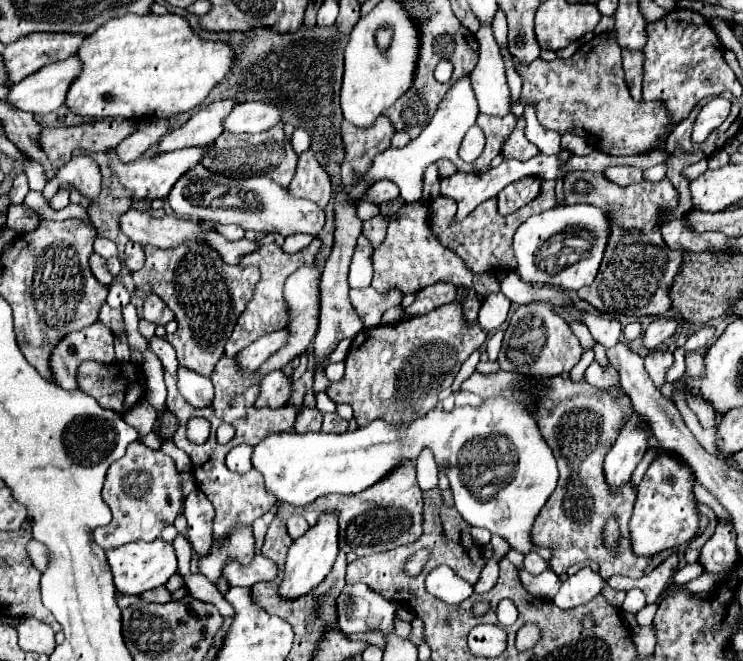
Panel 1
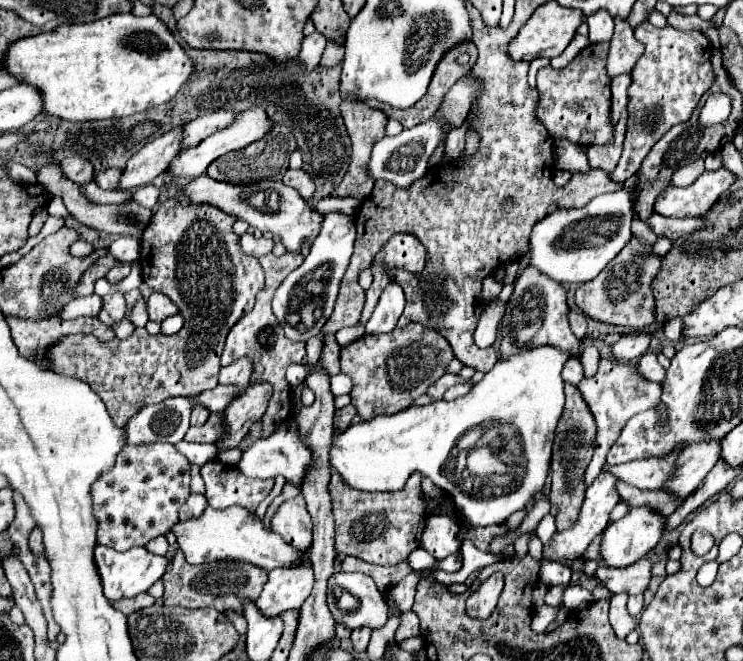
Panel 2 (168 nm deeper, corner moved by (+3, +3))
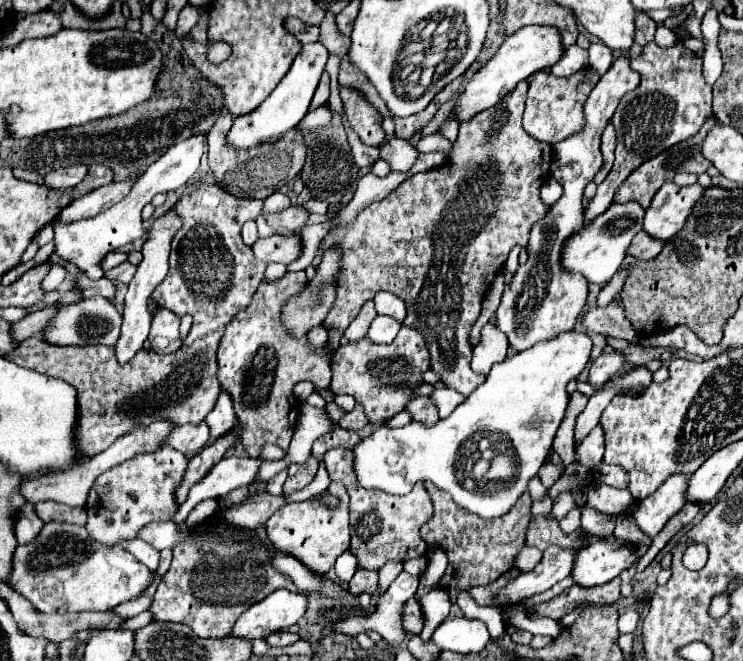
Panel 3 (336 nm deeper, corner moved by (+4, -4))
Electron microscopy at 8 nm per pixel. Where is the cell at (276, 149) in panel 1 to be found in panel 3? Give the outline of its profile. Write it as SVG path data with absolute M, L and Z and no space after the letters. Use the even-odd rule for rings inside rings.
M220 109L220 115L207 135L208 163L214 171L216 181L236 197L250 197L250 199L266 199L268 195L276 193L282 185L290 183L306 163L306 143L300 131L292 129L284 133L284 137L276 143L264 143L260 147L252 147L250 151L238 151L228 147L226 134L232 126L234 117L226 109Z

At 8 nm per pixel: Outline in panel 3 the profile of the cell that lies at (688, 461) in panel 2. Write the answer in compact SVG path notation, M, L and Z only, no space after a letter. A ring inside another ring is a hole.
M672 475L662 483L662 487L656 489L656 493L634 507L632 517L642 533L656 537L664 523L684 507L686 485L688 475Z

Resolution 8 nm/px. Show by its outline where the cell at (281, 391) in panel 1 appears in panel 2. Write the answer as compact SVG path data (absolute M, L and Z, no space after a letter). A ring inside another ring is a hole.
M253 384L249 390L243 392L243 396L233 400L229 408L225 408L223 416L227 426L227 438L217 442L219 450L239 446L241 436L245 436L249 428L265 414L271 392L273 388L269 388L269 384Z

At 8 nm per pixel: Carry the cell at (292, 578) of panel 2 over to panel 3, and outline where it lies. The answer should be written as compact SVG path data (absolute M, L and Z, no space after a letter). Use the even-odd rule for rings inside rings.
M278 589L264 601L246 609L234 623L230 637L238 639L264 639L272 631L284 631L292 627L306 613L308 599L294 595L286 589Z

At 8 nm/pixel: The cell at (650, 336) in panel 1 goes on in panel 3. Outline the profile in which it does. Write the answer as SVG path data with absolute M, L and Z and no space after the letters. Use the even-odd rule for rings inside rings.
M610 353L610 355L600 355L588 371L588 383L598 391L602 389L616 373L624 371L624 355L622 353Z

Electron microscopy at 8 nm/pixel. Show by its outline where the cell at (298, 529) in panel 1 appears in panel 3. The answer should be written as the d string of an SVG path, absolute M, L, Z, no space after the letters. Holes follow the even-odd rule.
M330 483L330 493L340 499L340 505L336 509L328 509L324 505L318 505L316 501L304 501L294 505L284 505L278 509L268 521L268 539L278 551L284 551L284 555L292 555L294 559L300 559L310 571L316 571L318 575L326 575L340 553L344 553L350 547L350 531L348 531L348 493L342 483Z

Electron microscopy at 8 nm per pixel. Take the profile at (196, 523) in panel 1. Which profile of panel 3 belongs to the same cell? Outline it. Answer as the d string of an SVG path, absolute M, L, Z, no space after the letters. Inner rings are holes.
M206 499L202 503L198 503L198 507L194 507L186 519L186 525L192 529L194 525L200 525L202 521L206 521L210 515L214 515L218 511L218 503L214 499Z

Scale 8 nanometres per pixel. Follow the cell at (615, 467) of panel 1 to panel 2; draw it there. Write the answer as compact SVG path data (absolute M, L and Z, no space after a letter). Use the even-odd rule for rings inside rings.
M601 470L601 474L597 476L597 480L593 480L593 484L587 488L587 494L585 494L585 502L583 502L583 508L581 508L581 516L579 516L579 522L575 526L571 526L569 530L565 532L557 532L553 542L549 546L543 548L543 558L547 560L557 560L561 564L567 564L569 560L575 560L575 558L581 558L581 554L585 552L585 548L589 546L589 542L605 530L607 522L609 522L609 514L611 510L617 506L619 502L619 492L617 492L617 482L619 478Z

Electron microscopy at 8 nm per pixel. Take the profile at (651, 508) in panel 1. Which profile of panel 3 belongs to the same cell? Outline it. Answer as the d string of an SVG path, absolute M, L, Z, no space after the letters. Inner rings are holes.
M618 539L598 541L580 549L580 555L576 555L576 563L572 567L572 579L582 587L604 585L618 577L634 561L636 553L628 543Z

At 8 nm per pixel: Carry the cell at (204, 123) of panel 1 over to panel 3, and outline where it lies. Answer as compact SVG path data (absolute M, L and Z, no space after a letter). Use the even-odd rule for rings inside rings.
M128 177L122 183L110 183L108 187L98 187L94 191L90 191L88 195L76 199L74 203L70 203L68 207L64 207L64 211L58 215L58 221L62 223L70 223L70 221L82 221L82 219L90 219L96 217L98 213L110 209L112 205L116 205L118 201L122 201L128 191L132 189L136 179Z

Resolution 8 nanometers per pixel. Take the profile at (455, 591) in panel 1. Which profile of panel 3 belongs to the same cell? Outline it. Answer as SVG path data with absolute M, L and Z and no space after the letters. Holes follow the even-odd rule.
M434 589L432 593L418 597L418 601L422 607L422 615L424 615L424 629L422 629L420 637L422 637L422 641L428 641L432 637L432 631L448 617L450 599L448 599L446 591Z

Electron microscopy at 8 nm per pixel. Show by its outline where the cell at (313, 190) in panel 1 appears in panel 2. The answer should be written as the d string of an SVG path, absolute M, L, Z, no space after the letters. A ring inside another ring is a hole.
M287 170L285 172L285 176L283 176L283 182L287 184L287 186L291 186L291 188L295 188L305 200L311 200L313 198L313 194L315 194L315 182L313 182L313 178L305 172L305 170Z

